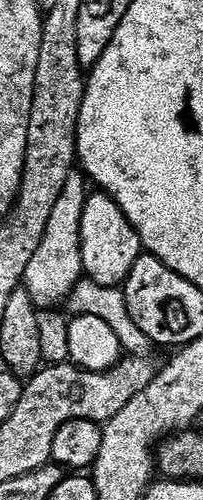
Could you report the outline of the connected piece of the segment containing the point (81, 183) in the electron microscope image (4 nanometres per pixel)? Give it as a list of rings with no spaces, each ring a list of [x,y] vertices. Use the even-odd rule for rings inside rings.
[[[75,168],[64,183],[56,204],[52,207],[52,216],[48,219],[48,228],[44,228],[44,240],[40,240],[40,248],[32,255],[32,261],[28,263],[24,288],[28,296],[32,296],[34,303],[38,305],[38,319],[40,320],[40,352],[43,359],[50,364],[62,364],[69,359],[68,352],[68,328],[70,323],[67,315],[78,317],[80,315],[96,316],[108,324],[112,332],[122,342],[122,349],[131,357],[146,358],[152,351],[152,343],[148,339],[128,312],[125,293],[115,286],[96,284],[87,278],[82,278],[82,241],[80,240],[80,228],[84,216],[84,204],[88,197],[88,179],[81,169]],[[65,300],[67,315],[62,315],[58,310],[46,310],[49,306],[58,306]]]

